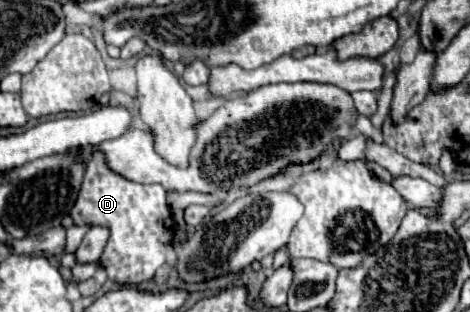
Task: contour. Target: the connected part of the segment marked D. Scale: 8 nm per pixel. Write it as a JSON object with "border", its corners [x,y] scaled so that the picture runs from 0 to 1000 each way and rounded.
{"border":[[[200,484],[183,522],[179,580],[166,638],[153,663],[153,702],[162,721],[226,721],[234,766],[213,824],[230,894],[247,907],[302,907],[328,888],[332,862],[357,837],[362,779],[370,760],[370,708],[353,651],[353,612],[345,593],[298,593],[226,529],[217,484]]]}

